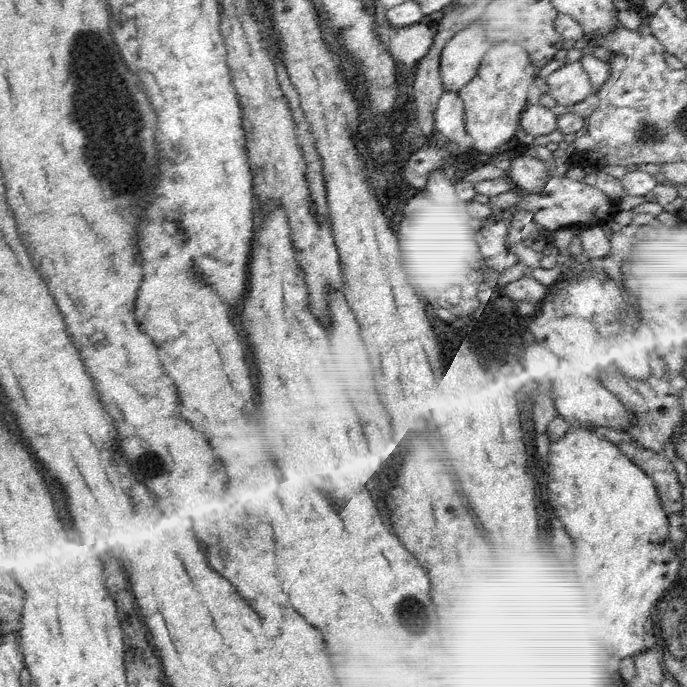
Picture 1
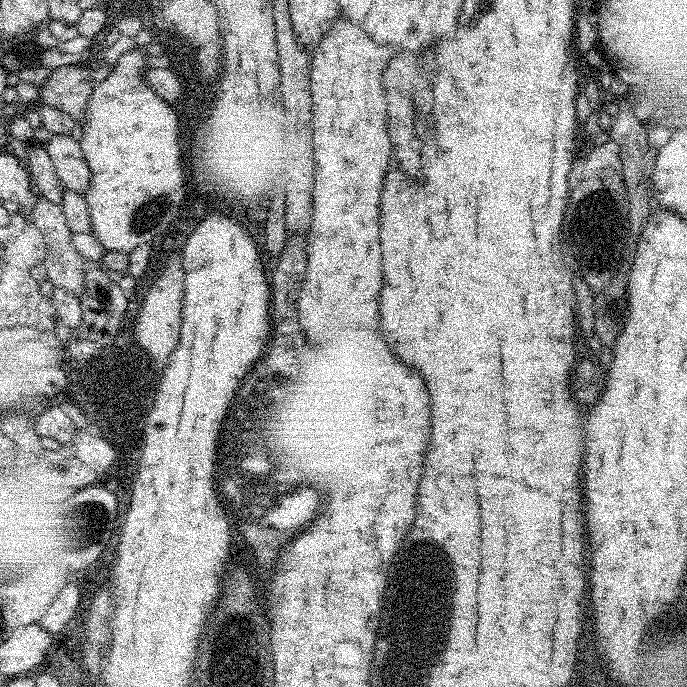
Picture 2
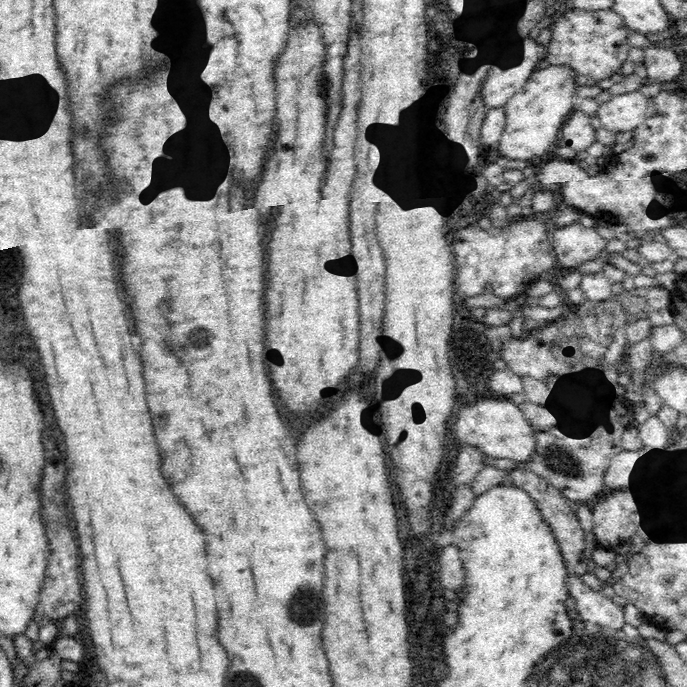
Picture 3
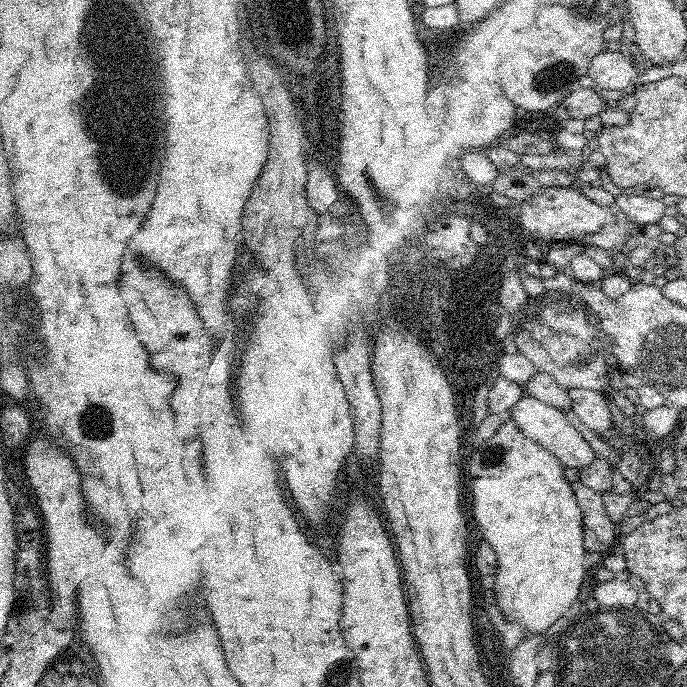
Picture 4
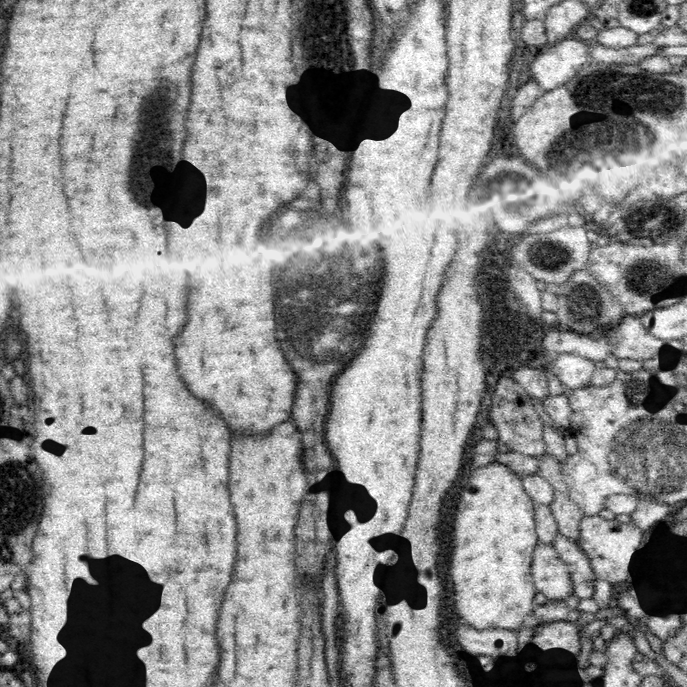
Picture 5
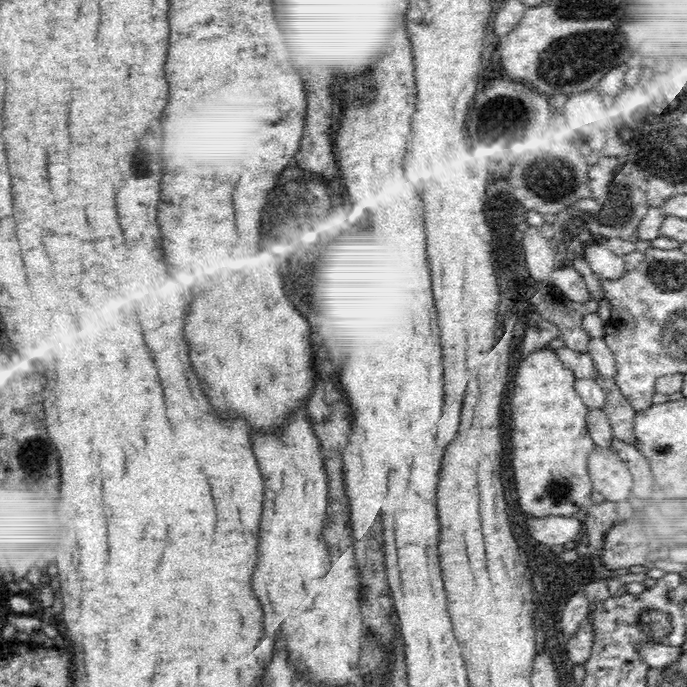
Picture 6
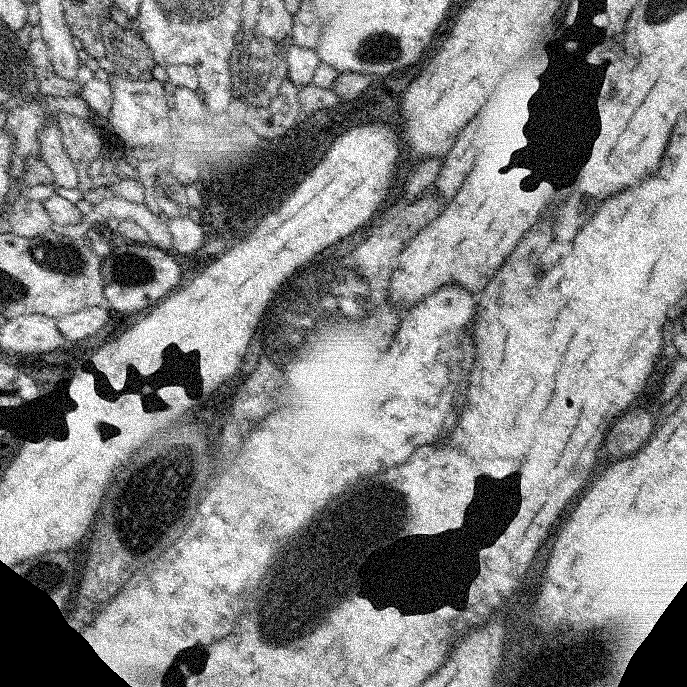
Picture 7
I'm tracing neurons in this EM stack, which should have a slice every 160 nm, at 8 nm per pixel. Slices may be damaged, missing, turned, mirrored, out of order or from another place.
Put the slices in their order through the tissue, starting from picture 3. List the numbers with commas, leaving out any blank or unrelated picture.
3, 1, 4, 7, 2, 5, 6

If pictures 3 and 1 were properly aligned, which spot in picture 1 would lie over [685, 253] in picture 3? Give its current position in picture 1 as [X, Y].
[664, 180]

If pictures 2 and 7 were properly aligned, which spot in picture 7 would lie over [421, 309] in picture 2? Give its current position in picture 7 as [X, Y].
[533, 285]

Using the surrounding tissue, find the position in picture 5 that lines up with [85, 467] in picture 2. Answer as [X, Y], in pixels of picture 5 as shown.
[516, 252]

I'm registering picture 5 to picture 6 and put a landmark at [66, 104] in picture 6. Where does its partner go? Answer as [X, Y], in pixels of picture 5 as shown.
[84, 130]

